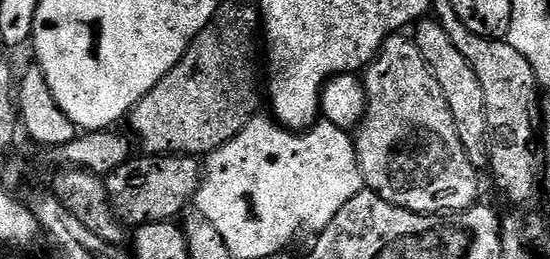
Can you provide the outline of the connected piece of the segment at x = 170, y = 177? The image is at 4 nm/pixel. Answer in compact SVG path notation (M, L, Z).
M136 155L122 167L118 167L113 173L107 174L106 184L112 199L112 210L116 218L123 221L125 226L139 227L150 223L162 223L163 221L175 222L176 216L184 208L191 206L196 199L196 193L200 190L202 180L202 165L195 157L183 155Z

